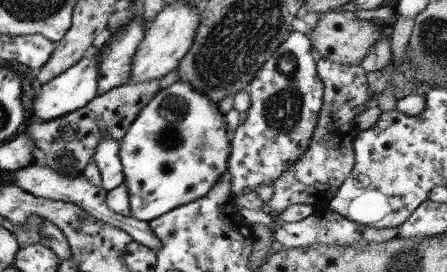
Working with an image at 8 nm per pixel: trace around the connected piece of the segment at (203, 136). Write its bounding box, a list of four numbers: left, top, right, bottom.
[118,80,230,223]

